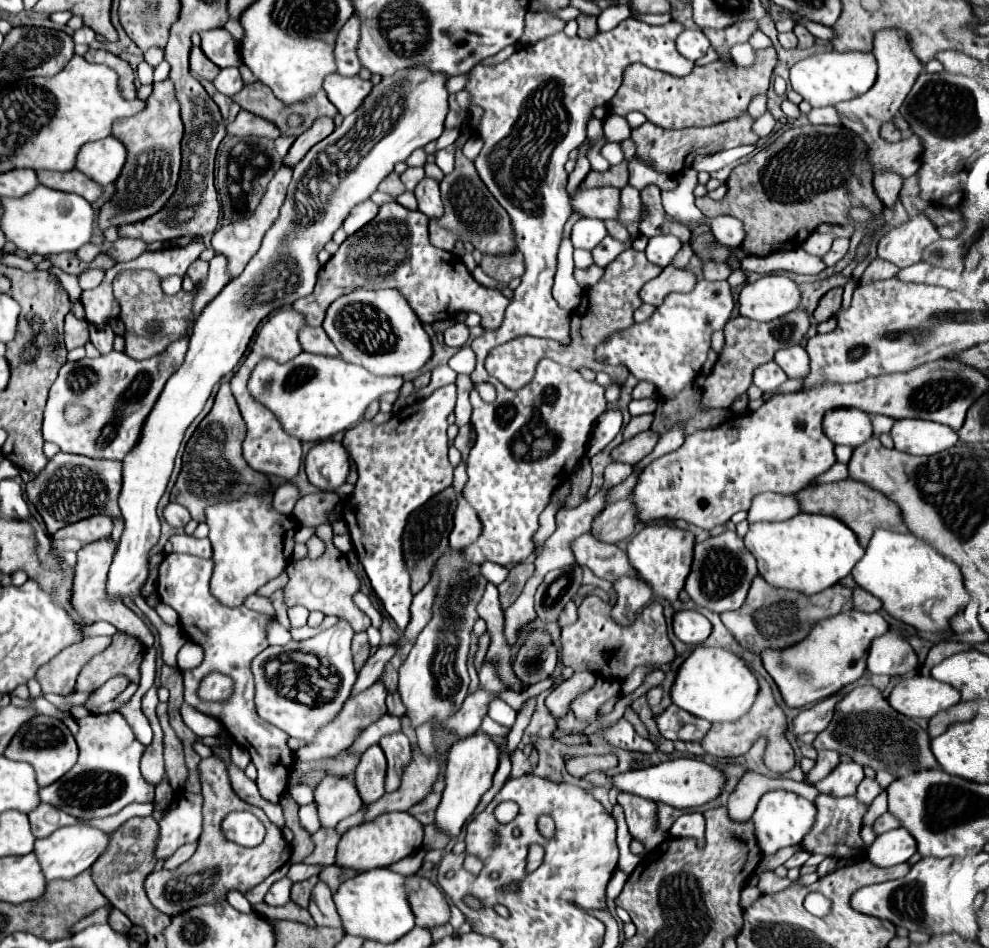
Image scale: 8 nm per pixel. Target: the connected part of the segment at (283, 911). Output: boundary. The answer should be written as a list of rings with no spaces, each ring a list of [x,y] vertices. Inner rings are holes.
[[[257,903],[255,909],[267,919],[289,919],[289,921],[301,921],[305,925],[315,925],[311,915],[305,909],[297,907],[295,903],[287,903],[285,907],[269,907],[267,903]]]

